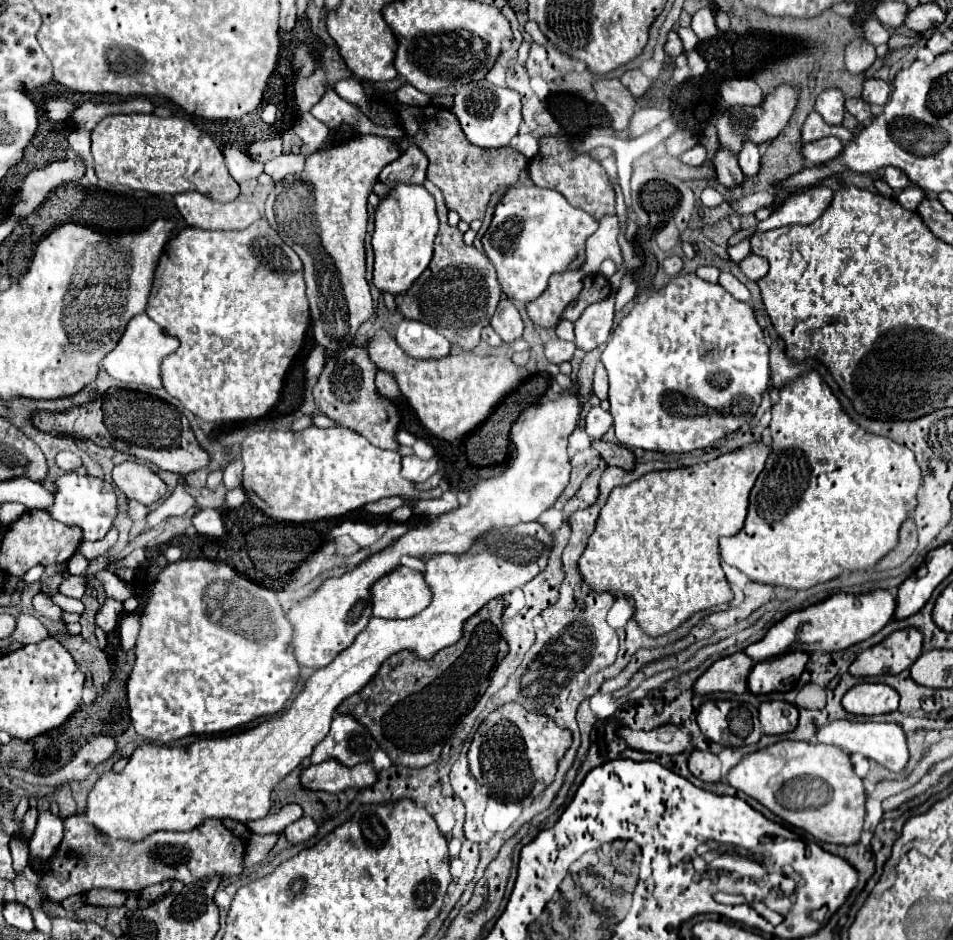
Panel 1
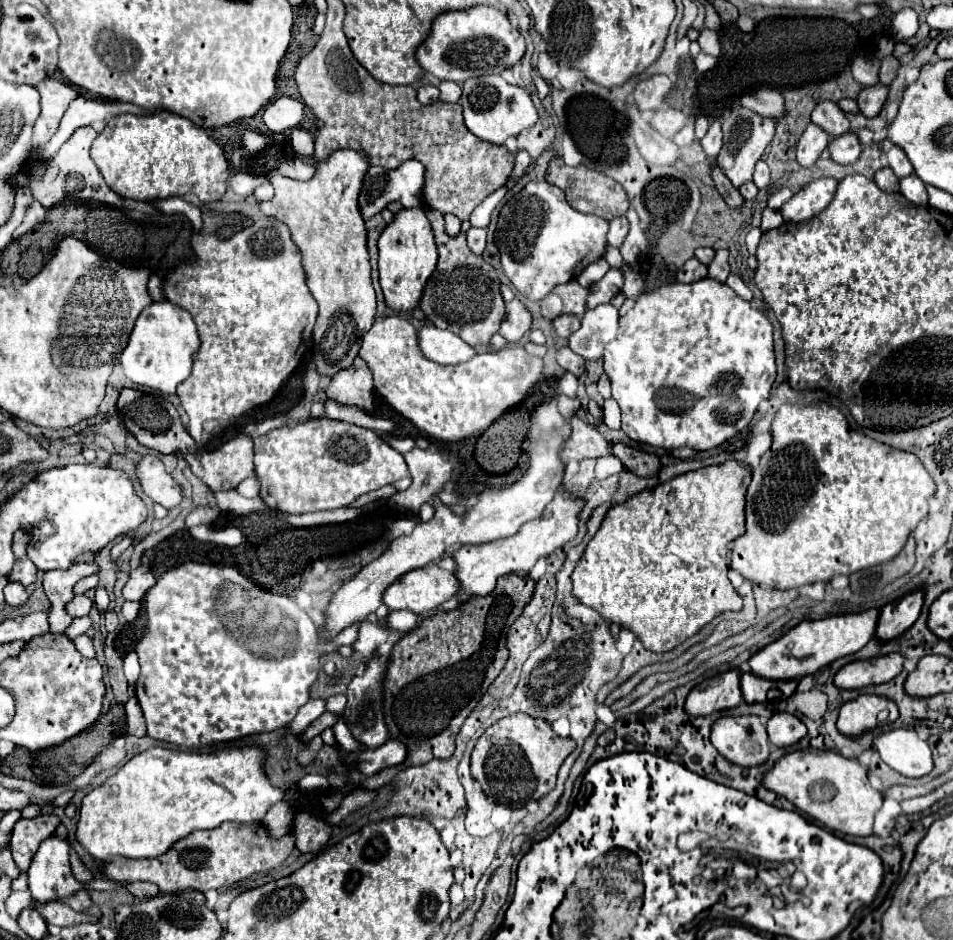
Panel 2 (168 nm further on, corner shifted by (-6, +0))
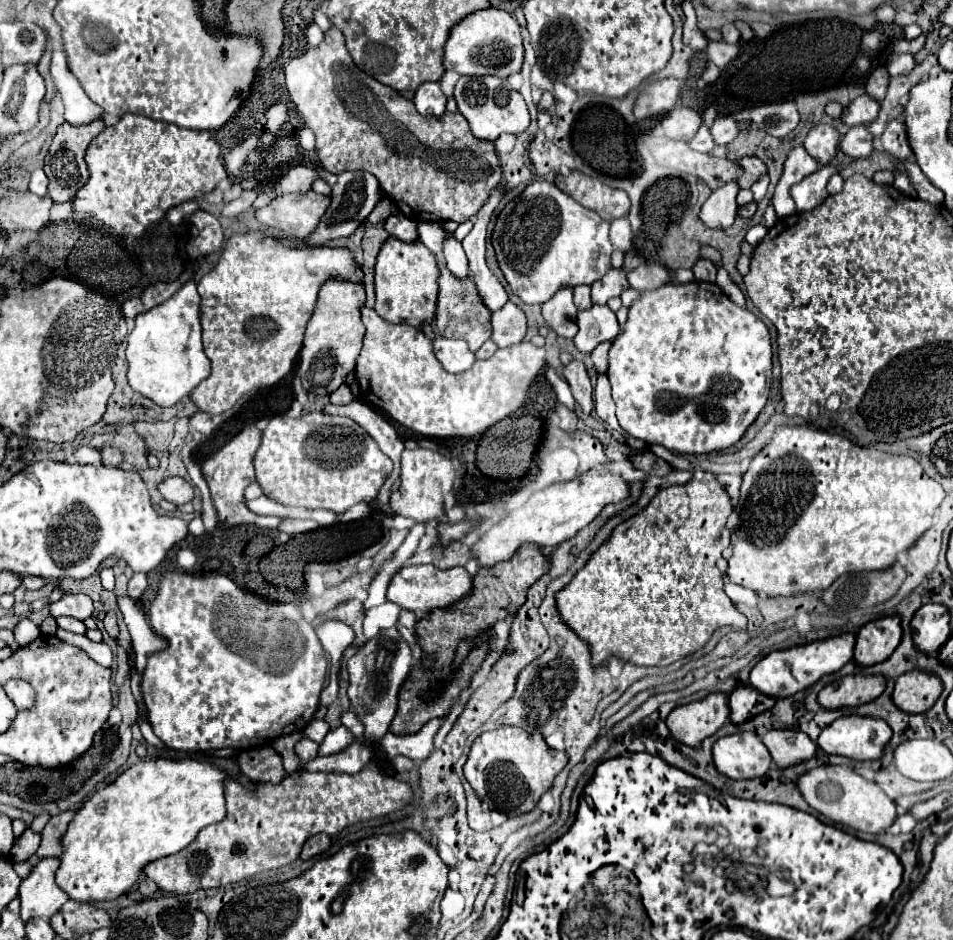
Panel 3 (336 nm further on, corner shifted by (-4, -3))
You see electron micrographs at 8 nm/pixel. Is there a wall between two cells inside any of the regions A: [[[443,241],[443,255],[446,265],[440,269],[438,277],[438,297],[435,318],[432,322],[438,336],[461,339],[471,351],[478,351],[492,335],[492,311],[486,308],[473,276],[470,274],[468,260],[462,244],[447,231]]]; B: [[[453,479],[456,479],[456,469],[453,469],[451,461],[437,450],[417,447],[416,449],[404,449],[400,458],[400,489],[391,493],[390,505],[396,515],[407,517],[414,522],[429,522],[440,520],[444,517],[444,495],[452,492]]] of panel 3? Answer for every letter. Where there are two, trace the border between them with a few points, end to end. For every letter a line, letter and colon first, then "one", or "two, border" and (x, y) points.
A: two, border (446, 265), (454, 275), (462, 278), (470, 275)
B: one

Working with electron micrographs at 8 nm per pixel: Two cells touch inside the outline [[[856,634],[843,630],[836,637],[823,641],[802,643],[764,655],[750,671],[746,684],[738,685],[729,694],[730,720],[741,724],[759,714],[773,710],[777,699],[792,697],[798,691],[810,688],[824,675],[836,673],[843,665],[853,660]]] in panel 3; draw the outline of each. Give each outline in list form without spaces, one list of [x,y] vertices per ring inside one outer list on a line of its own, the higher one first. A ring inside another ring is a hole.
[[[843,630],[840,635],[836,637],[827,637],[823,641],[813,641],[813,643],[802,643],[792,647],[788,647],[782,650],[774,650],[764,655],[760,661],[757,662],[753,669],[750,671],[748,684],[755,688],[758,692],[761,692],[764,696],[771,696],[774,700],[792,697],[798,691],[803,691],[810,688],[817,681],[819,681],[824,675],[830,673],[836,673],[842,669],[843,665],[853,660],[855,651],[856,634],[849,630]]]
[[[748,683],[738,685],[729,694],[730,720],[735,724],[741,724],[773,710],[775,702],[774,698],[764,696]]]

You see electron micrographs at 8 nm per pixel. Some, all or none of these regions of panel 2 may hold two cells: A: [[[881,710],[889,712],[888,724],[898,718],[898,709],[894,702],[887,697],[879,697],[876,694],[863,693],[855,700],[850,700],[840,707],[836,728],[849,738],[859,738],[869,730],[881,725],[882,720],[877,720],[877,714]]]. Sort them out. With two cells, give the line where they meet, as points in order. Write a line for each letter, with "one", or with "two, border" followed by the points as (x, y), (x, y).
A: one

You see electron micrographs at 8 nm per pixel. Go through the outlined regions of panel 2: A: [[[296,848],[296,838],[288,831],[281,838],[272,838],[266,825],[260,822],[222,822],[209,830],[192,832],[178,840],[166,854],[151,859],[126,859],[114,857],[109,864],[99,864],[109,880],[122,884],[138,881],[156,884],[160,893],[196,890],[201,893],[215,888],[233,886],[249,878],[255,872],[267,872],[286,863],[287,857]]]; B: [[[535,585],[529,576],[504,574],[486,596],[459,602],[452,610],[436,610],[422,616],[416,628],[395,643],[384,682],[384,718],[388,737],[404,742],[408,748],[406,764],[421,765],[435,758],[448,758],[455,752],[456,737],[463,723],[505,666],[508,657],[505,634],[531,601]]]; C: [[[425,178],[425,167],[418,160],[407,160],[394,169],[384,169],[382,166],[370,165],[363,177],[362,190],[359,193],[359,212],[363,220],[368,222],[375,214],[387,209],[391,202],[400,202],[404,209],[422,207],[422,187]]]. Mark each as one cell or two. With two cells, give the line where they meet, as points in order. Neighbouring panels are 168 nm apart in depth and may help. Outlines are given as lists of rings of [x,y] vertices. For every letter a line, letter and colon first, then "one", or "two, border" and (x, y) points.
A: one
B: one
C: one

